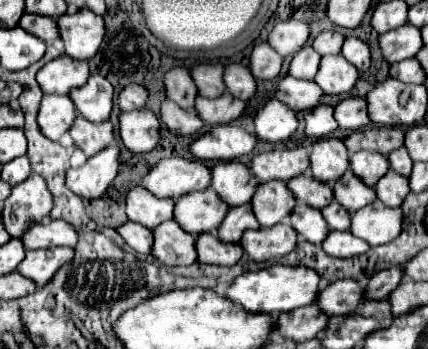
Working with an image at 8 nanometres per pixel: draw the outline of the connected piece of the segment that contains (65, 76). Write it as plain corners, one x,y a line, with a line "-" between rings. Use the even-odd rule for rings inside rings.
59,56
47,62
37,72
37,82
43,94
67,94
71,88
83,86
89,76
87,62
73,60
69,56

